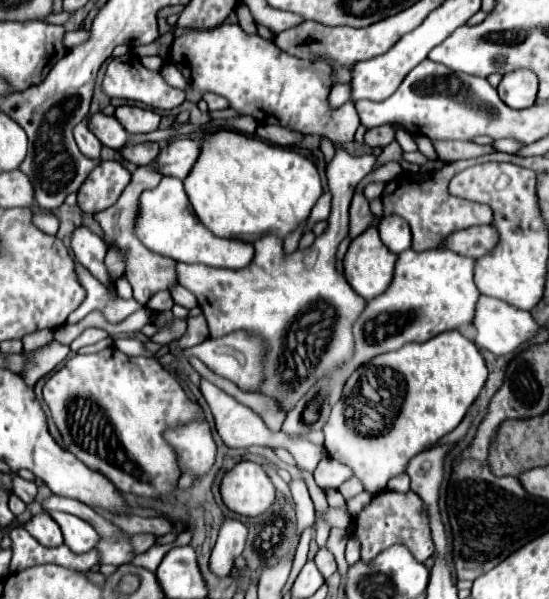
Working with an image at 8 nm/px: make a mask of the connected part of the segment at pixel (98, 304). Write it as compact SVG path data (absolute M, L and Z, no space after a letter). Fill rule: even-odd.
M76 261L76 277L86 289L86 299L76 311L72 311L68 323L78 323L90 311L100 311L108 323L116 325L124 321L130 313L140 309L140 303L136 303L134 299L120 299L118 295L108 291L108 287L104 287L80 261Z

